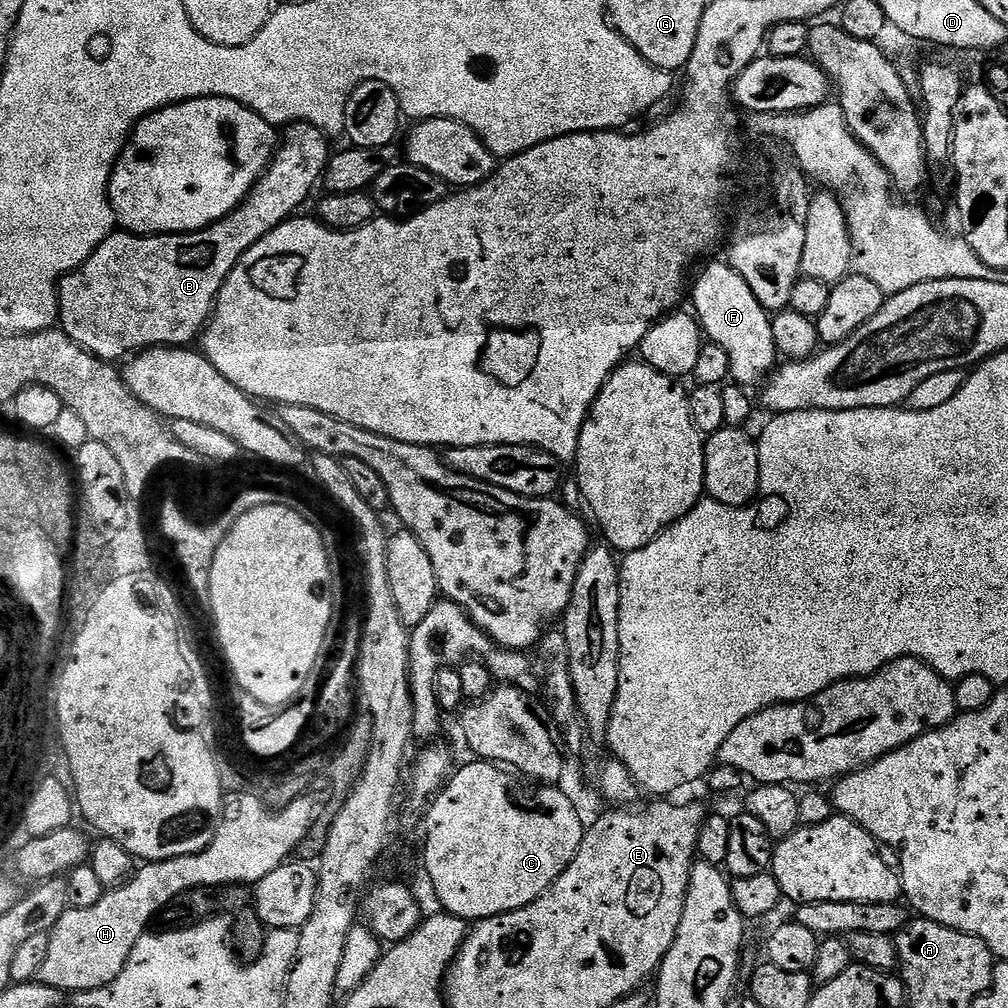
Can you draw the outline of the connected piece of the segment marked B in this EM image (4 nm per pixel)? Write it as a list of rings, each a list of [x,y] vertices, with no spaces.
[[[297,122],[283,133],[282,143],[277,147],[276,155],[272,158],[267,172],[261,176],[259,183],[252,189],[252,194],[247,196],[229,216],[223,216],[218,223],[210,225],[208,228],[200,228],[196,232],[177,232],[175,234],[157,234],[154,236],[141,236],[134,232],[125,232],[123,230],[113,231],[111,236],[107,236],[103,242],[92,251],[92,257],[85,264],[80,265],[74,272],[68,273],[58,284],[58,324],[68,337],[75,342],[79,348],[84,348],[92,355],[105,362],[116,362],[119,356],[127,357],[129,354],[139,353],[141,350],[149,348],[158,348],[161,346],[188,346],[193,342],[192,339],[199,337],[203,333],[210,317],[216,307],[217,299],[222,290],[222,286],[228,281],[228,275],[238,266],[238,262],[270,230],[274,230],[279,224],[284,223],[293,214],[299,213],[300,208],[308,200],[308,195],[312,192],[312,187],[321,183],[322,177],[328,171],[328,161],[330,151],[328,152],[329,137],[325,136],[320,129],[315,128],[313,124]]]

